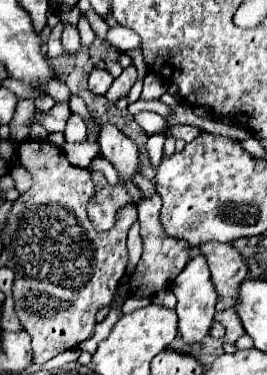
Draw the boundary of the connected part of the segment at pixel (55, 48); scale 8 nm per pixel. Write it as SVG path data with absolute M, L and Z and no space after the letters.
M61 23L59 25L55 25L53 27L53 31L51 31L51 37L49 37L49 43L47 43L47 47L49 47L49 51L47 51L47 55L51 57L51 59L55 59L55 57L59 57L59 55L63 55L63 49L61 49Z

